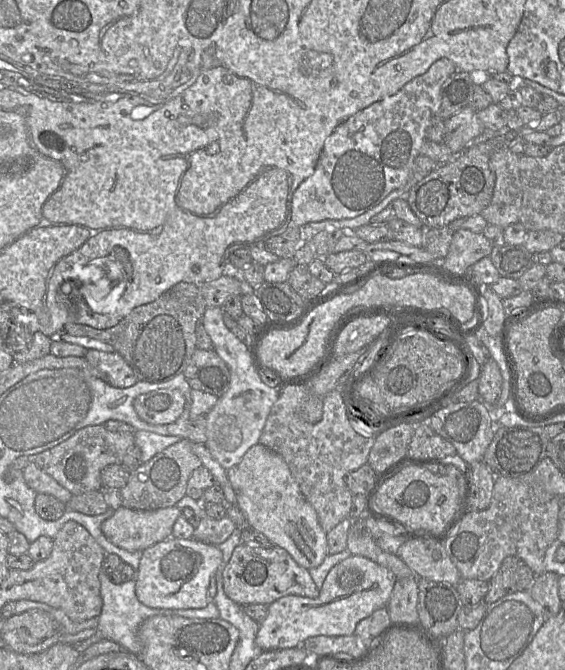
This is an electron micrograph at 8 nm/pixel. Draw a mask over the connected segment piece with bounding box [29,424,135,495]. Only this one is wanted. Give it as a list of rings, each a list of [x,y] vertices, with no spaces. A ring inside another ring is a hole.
[[[102,424],[91,425],[79,429],[53,448],[29,458],[72,495],[76,495],[101,490],[101,471],[108,465],[122,464],[127,450],[133,445],[135,445],[133,432],[111,432]]]

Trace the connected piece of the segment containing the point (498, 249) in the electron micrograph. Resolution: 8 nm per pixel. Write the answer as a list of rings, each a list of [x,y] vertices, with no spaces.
[[[524,244],[493,246],[489,256],[501,277],[518,279],[533,264],[533,254]]]

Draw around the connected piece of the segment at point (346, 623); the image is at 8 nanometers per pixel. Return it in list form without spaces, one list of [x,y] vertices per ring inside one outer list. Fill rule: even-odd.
[[[351,555],[331,568],[317,598],[287,595],[268,605],[267,616],[259,624],[255,644],[262,651],[269,651],[295,648],[301,646],[306,639],[315,636],[354,635],[356,626],[361,620],[369,617],[374,611],[387,606],[396,580],[397,578],[387,568],[366,557]]]

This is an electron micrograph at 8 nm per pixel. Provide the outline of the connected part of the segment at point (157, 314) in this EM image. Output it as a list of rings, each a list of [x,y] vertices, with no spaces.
[[[180,282],[154,301],[134,308],[113,327],[98,329],[69,322],[64,331],[73,336],[86,336],[110,344],[133,370],[138,381],[163,382],[183,374],[196,347],[196,328],[202,324],[206,310],[200,284]]]

